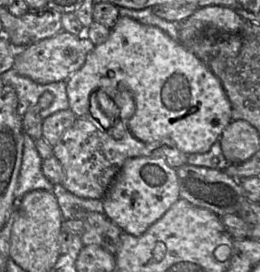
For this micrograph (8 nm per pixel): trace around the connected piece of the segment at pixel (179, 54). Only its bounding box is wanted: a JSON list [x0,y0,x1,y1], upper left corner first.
[66,16,232,155]

